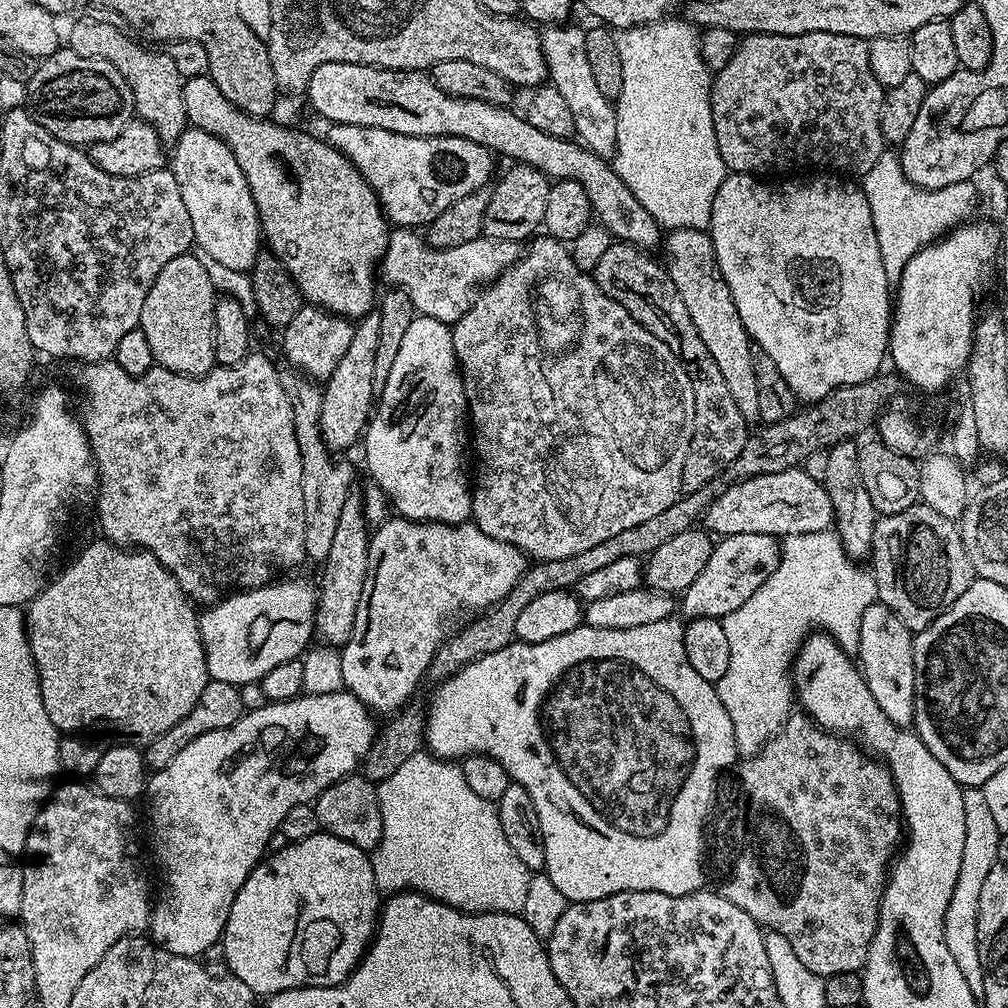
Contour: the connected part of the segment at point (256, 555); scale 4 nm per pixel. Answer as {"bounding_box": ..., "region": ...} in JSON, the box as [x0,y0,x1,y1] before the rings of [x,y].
{"bounding_box":[80,354,306,606],"region":[[[249,354],[237,364],[213,366],[205,376],[183,376],[159,366],[146,370],[146,374],[141,376],[131,376],[111,359],[88,362],[81,368],[84,368],[80,372],[80,388],[84,391],[82,423],[92,448],[92,459],[96,461],[98,503],[95,508],[100,515],[103,539],[121,548],[154,554],[154,558],[158,558],[158,562],[162,562],[162,566],[178,578],[178,586],[182,586],[189,600],[200,606],[211,606],[237,590],[271,584],[281,574],[291,573],[288,572],[291,568],[305,563],[306,510],[302,502],[302,454],[298,450],[290,398],[280,381],[281,369],[276,369],[266,357],[256,354]]]}

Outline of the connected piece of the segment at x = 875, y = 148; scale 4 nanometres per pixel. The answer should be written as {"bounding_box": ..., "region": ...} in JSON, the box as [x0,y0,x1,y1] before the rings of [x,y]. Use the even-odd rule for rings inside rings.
{"bounding_box":[712,32,886,178],"region":[[[811,32],[810,34],[802,34],[801,36],[761,36],[759,34],[748,34],[737,43],[736,52],[730,60],[726,62],[726,66],[722,66],[715,73],[712,81],[712,117],[714,118],[714,134],[718,138],[718,154],[722,154],[722,162],[728,172],[750,172],[753,174],[784,174],[791,164],[813,164],[816,170],[831,170],[836,174],[848,174],[844,172],[853,172],[856,178],[863,177],[865,172],[870,170],[870,166],[874,166],[874,162],[878,162],[878,158],[885,155],[886,141],[882,138],[882,130],[880,129],[880,115],[882,114],[882,102],[884,101],[884,93],[886,89],[878,82],[878,78],[874,78],[874,70],[870,70],[870,54],[868,53],[867,43],[859,40],[857,36],[847,36],[846,34],[830,34],[829,32]]]}

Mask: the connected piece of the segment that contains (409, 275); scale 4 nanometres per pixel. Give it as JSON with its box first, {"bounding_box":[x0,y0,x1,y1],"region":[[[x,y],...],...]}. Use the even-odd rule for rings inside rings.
{"bounding_box":[378,226,522,326],"region":[[[400,226],[389,235],[378,265],[379,275],[383,283],[385,280],[385,285],[402,289],[410,302],[414,302],[419,315],[429,316],[449,326],[458,323],[462,314],[466,314],[481,286],[501,276],[522,255],[519,240],[491,240],[488,237],[491,235],[484,234],[479,240],[462,242],[462,246],[429,248],[427,239],[416,232],[419,231]]]}

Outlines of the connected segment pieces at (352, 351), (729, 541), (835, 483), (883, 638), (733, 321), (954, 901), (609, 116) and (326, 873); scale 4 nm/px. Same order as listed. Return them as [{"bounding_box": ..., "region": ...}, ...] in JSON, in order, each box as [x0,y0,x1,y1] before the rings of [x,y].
[{"bounding_box":[320,310,380,453],"region":[[[376,310],[367,312],[365,316],[359,317],[355,321],[354,338],[350,338],[350,347],[346,349],[344,357],[338,361],[338,367],[335,368],[334,374],[330,374],[330,378],[323,381],[324,397],[322,398],[322,414],[320,415],[320,433],[326,446],[332,449],[333,453],[343,453],[343,448],[350,447],[355,440],[357,443],[363,437],[374,411],[374,397],[377,395],[374,390],[374,354],[378,351],[379,321],[380,314]]]},{"bounding_box":[682,534,781,617],"region":[[[734,534],[733,536],[721,539],[718,546],[713,547],[710,562],[706,562],[706,570],[698,574],[698,578],[689,586],[686,595],[682,600],[682,608],[692,612],[688,614],[703,614],[705,616],[719,617],[721,614],[727,614],[733,610],[744,608],[746,598],[774,574],[778,563],[778,551],[781,541],[770,534]]]},{"bounding_box":[822,439,878,562],"region":[[[855,439],[843,440],[833,444],[827,449],[828,459],[825,476],[822,479],[826,494],[830,494],[830,504],[834,517],[834,531],[840,537],[842,546],[846,554],[856,562],[864,562],[872,555],[872,543],[874,542],[874,526],[878,519],[878,513],[874,502],[870,502],[870,493],[866,491],[866,486],[862,486],[862,474],[858,467],[858,444]]]},{"bounding_box":[858,602,914,730],"region":[[[879,602],[872,604],[862,614],[862,634],[858,667],[864,673],[864,681],[870,690],[872,700],[878,702],[882,714],[901,730],[908,730],[914,724],[914,654],[912,653],[913,633],[894,614],[894,610]]]},{"bounding_box":[662,228,759,422],"region":[[[673,228],[663,237],[663,248],[662,263],[674,286],[678,286],[678,294],[682,294],[682,302],[686,302],[686,311],[694,321],[694,330],[698,330],[698,338],[702,338],[706,350],[710,350],[738,410],[742,410],[742,418],[749,422],[759,421],[753,343],[746,326],[742,326],[742,318],[738,318],[738,306],[734,306],[734,298],[730,298],[730,286],[726,286],[718,270],[714,242],[703,228]]]},{"bounding_box":[944,787,1002,994],"region":[[[983,787],[964,788],[962,811],[966,813],[966,843],[962,849],[958,882],[954,882],[954,894],[950,894],[950,906],[946,906],[944,937],[954,962],[958,962],[958,970],[962,970],[966,982],[970,982],[970,990],[980,994],[984,990],[984,971],[978,958],[978,898],[982,894],[982,882],[998,858],[1002,833],[998,830],[998,822],[994,822]]]},{"bounding_box":[540,22,618,158],"region":[[[556,22],[545,27],[540,32],[542,42],[542,54],[546,58],[548,67],[548,80],[551,87],[562,94],[566,106],[570,109],[570,115],[574,117],[574,136],[579,143],[599,156],[608,158],[616,151],[616,139],[618,138],[618,118],[616,117],[616,105],[607,100],[598,90],[594,82],[590,61],[586,58],[585,29],[575,28],[572,22]]]},{"bounding_box":[222,831,382,998],"region":[[[318,831],[305,840],[288,843],[286,850],[278,850],[272,855],[265,855],[264,859],[256,865],[255,870],[246,878],[246,882],[242,882],[242,886],[234,898],[234,906],[230,906],[230,918],[226,918],[222,937],[225,944],[223,960],[228,964],[229,973],[237,976],[242,982],[246,982],[246,986],[250,986],[250,990],[260,998],[267,998],[273,996],[275,992],[285,992],[291,988],[329,988],[335,984],[342,984],[368,951],[381,907],[382,893],[374,882],[374,870],[369,853],[362,851],[361,848],[350,842],[342,842],[342,838],[334,838],[329,832]]]}]

